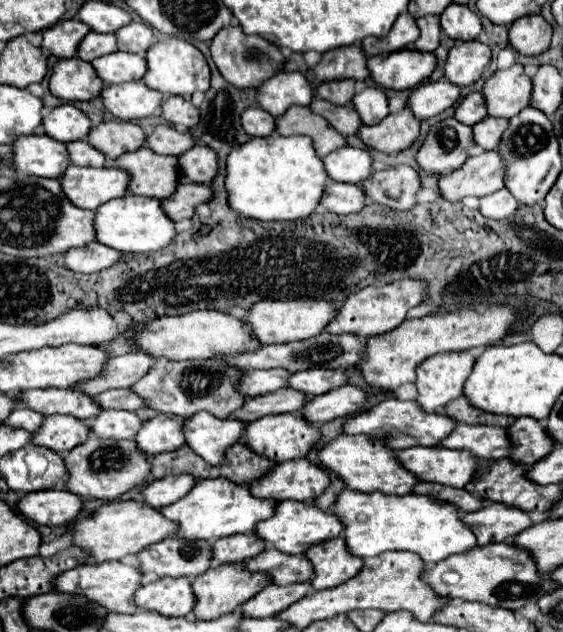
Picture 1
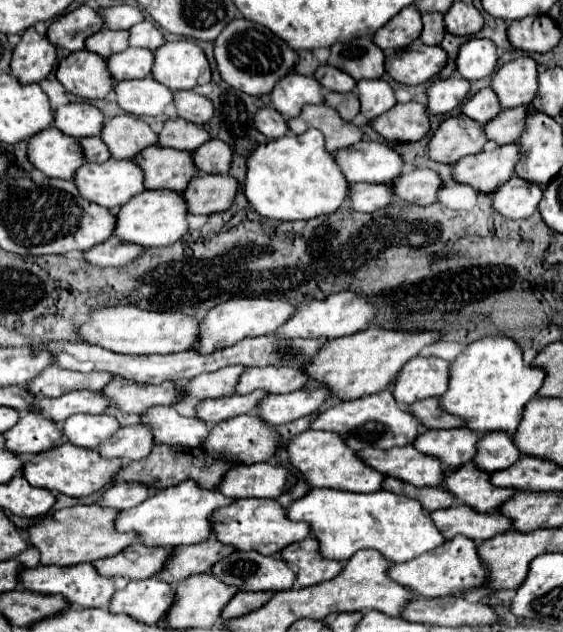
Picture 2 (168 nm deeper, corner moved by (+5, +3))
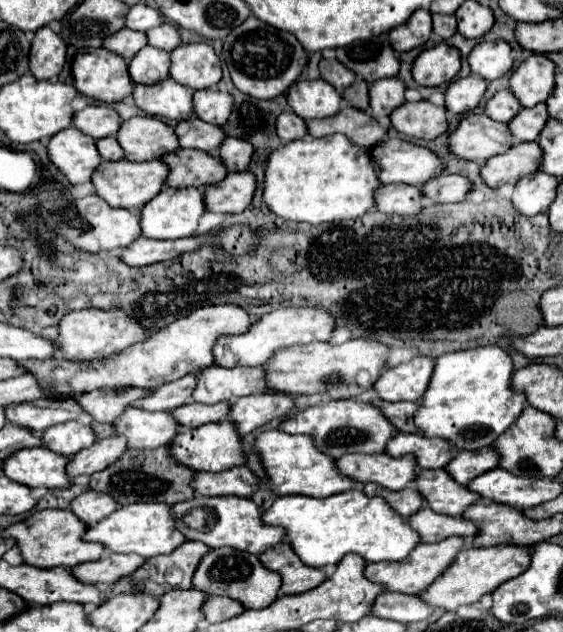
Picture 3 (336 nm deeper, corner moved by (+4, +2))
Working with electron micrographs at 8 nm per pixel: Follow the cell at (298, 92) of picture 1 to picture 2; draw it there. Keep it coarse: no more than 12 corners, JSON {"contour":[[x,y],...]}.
{"contour":[[299,73],[281,77],[271,103],[285,119],[323,103],[321,85]]}

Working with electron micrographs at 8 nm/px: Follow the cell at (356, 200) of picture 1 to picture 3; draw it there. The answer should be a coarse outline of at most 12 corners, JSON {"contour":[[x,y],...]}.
{"contour":[[384,184],[376,208],[384,214],[416,216],[422,190]]}

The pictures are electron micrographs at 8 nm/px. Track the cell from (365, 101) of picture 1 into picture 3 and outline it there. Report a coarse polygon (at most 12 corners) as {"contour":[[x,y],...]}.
{"contour":[[398,78],[370,86],[370,112],[390,126],[392,110],[404,104]]}

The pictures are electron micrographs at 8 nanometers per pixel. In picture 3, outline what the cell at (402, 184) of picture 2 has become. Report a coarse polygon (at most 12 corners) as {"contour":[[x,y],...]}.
{"contour":[[440,174],[422,186],[432,202],[464,202],[472,182]]}

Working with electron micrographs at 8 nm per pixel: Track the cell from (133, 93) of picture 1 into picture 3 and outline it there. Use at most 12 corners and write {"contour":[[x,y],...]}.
{"contour":[[166,78],[136,84],[134,104],[150,116],[184,120],[188,86]]}

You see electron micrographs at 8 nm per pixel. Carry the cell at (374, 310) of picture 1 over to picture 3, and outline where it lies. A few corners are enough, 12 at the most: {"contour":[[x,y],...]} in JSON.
{"contour":[[280,308],[222,336],[214,364],[264,366],[278,348],[330,340],[334,316]]}

